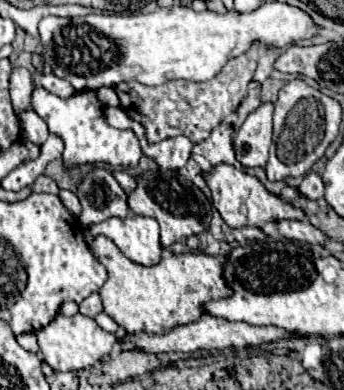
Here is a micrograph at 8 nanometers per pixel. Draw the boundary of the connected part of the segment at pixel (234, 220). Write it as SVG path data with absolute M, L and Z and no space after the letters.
M234 166L228 168L214 168L212 172L204 174L210 190L212 190L212 200L214 206L218 208L220 216L224 218L224 222L230 228L244 228L244 226L254 226L254 228L262 228L264 224L270 222L278 222L278 220L302 220L304 212L296 210L294 206L290 206L288 202L284 202L282 198L270 194L258 178L246 174L244 170L238 170Z

